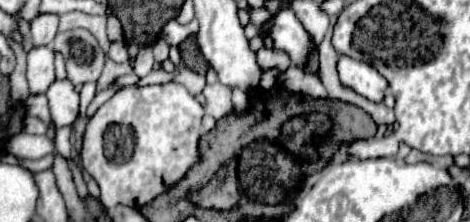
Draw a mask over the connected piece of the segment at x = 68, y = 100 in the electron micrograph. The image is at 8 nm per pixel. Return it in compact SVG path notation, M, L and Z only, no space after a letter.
M55 80L47 90L51 118L57 128L71 126L79 116L79 94L69 80Z

